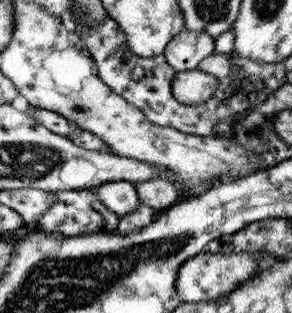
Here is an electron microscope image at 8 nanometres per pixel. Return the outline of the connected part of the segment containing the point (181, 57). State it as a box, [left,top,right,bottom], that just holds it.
[162,29,213,72]

